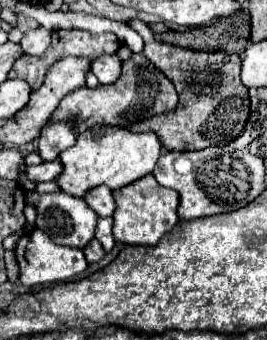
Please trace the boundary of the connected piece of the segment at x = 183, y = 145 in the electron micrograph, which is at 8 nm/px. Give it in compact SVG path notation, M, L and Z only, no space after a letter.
M141 20L127 22L137 30L145 40L145 58L157 66L177 88L179 104L167 114L153 116L133 126L135 132L153 132L157 134L165 150L203 150L209 146L225 146L231 142L243 128L249 118L249 96L247 88L241 84L239 70L241 58L237 54L225 52L195 52L177 48L173 44L163 44L153 38L149 26Z

